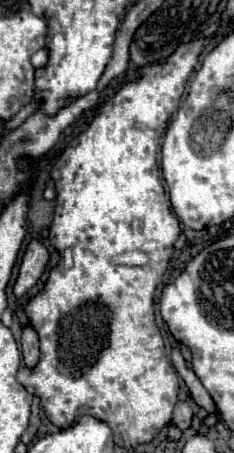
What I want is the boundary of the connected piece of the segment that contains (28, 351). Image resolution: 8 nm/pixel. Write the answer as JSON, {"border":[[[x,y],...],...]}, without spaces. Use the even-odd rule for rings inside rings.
{"border":[[[33,326],[23,328],[21,336],[21,352],[23,352],[23,362],[27,366],[35,366],[39,360],[39,336]]]}

